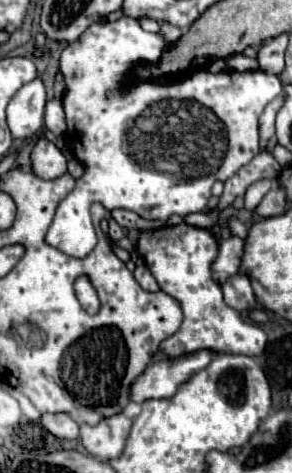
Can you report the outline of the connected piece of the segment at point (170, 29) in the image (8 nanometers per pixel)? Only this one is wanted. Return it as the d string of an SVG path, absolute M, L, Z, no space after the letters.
M162 21L162 23L160 23L160 35L170 43L170 41L176 41L176 39L182 35L182 31L180 31L178 27L174 27L174 25Z

